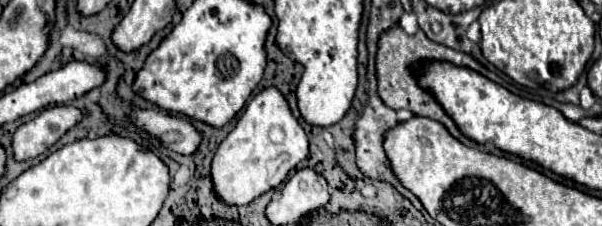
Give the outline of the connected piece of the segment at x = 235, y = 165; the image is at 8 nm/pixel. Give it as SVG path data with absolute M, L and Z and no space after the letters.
M264 89L248 103L236 127L218 145L210 165L214 193L226 205L248 205L262 193L278 187L290 169L308 155L308 137L296 117L290 113L288 101L278 89Z

